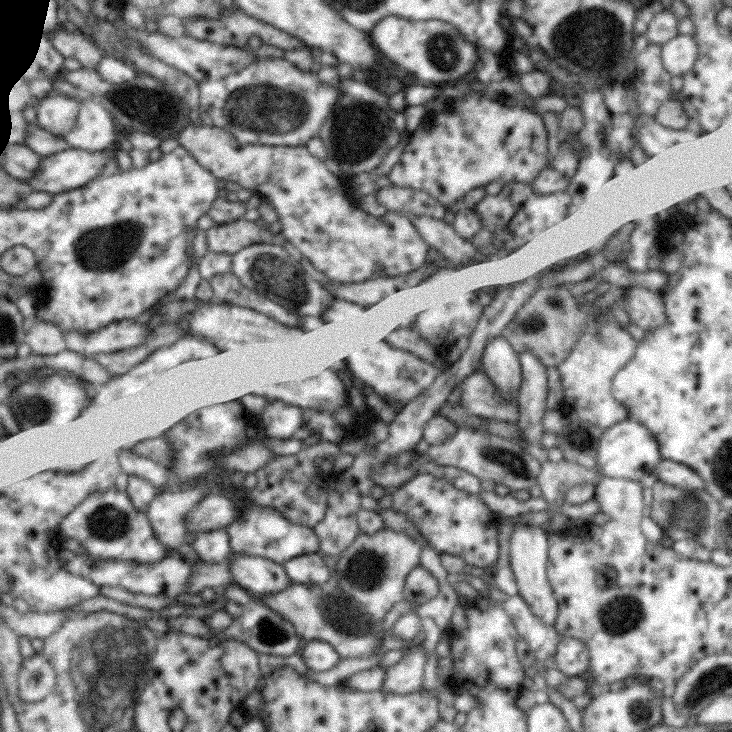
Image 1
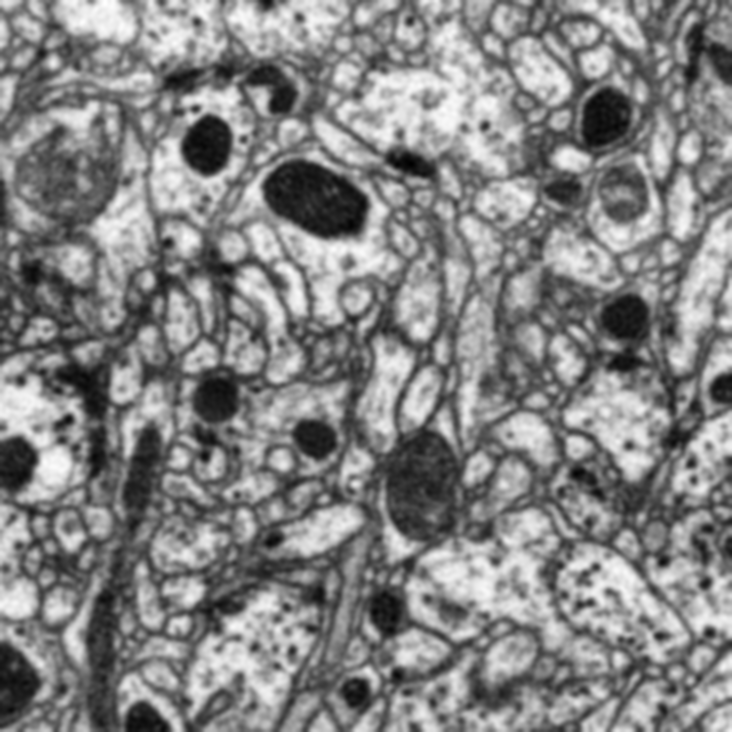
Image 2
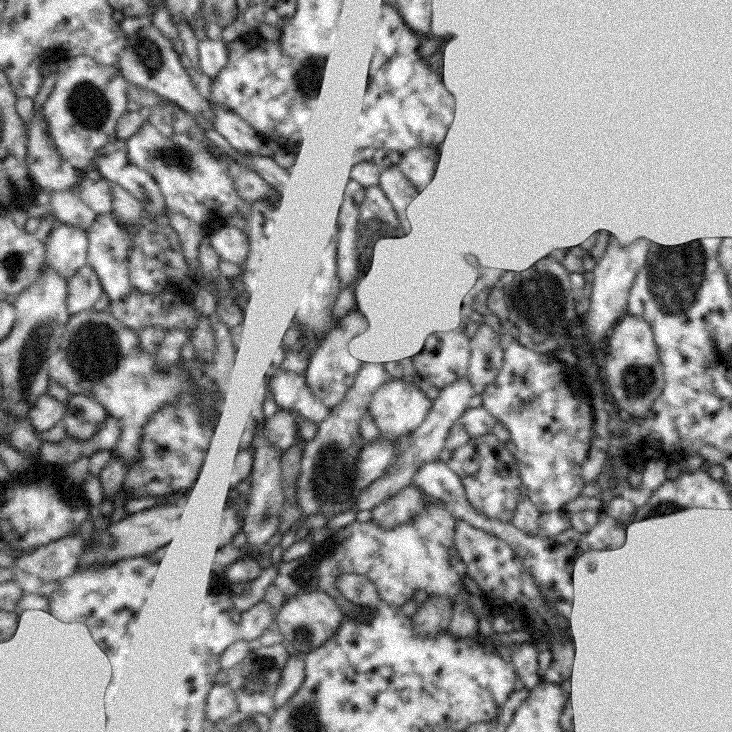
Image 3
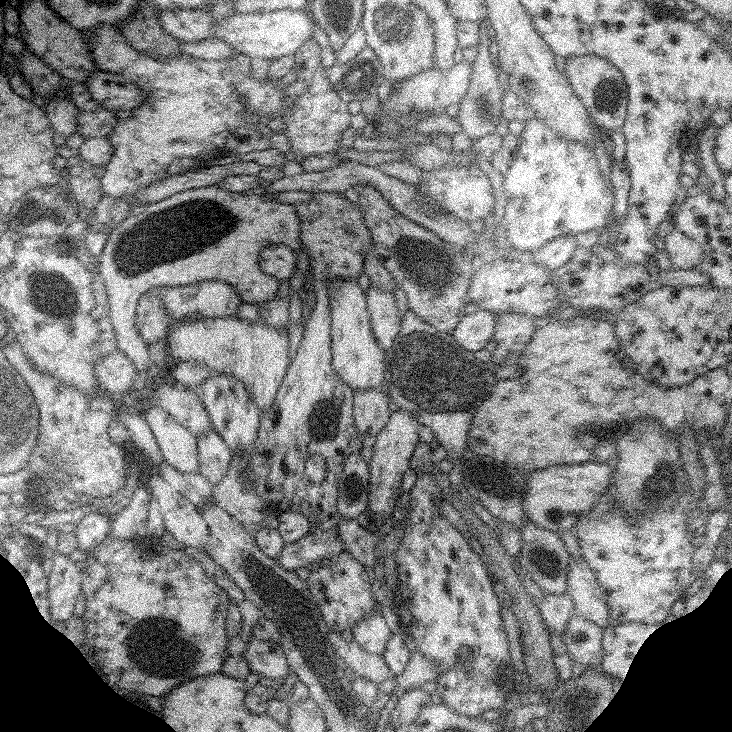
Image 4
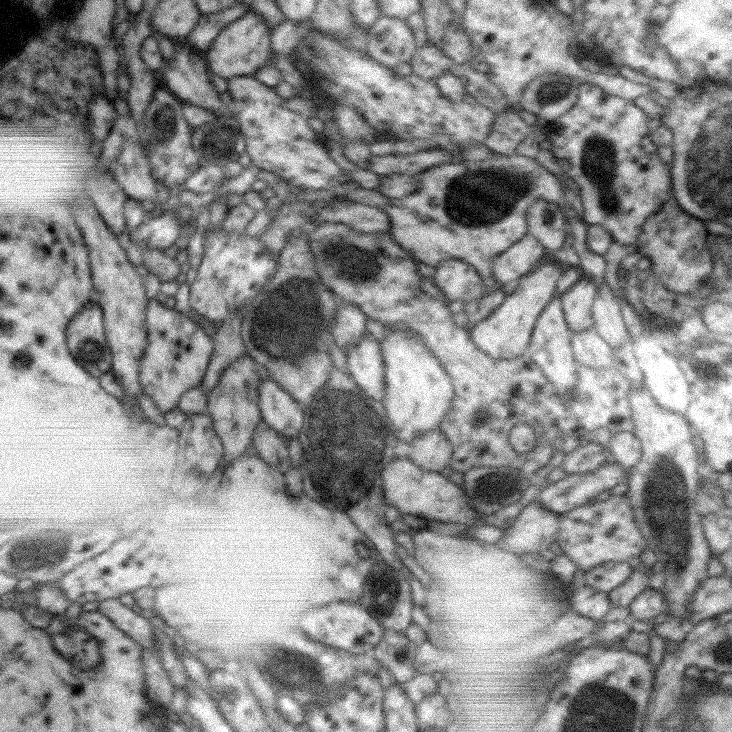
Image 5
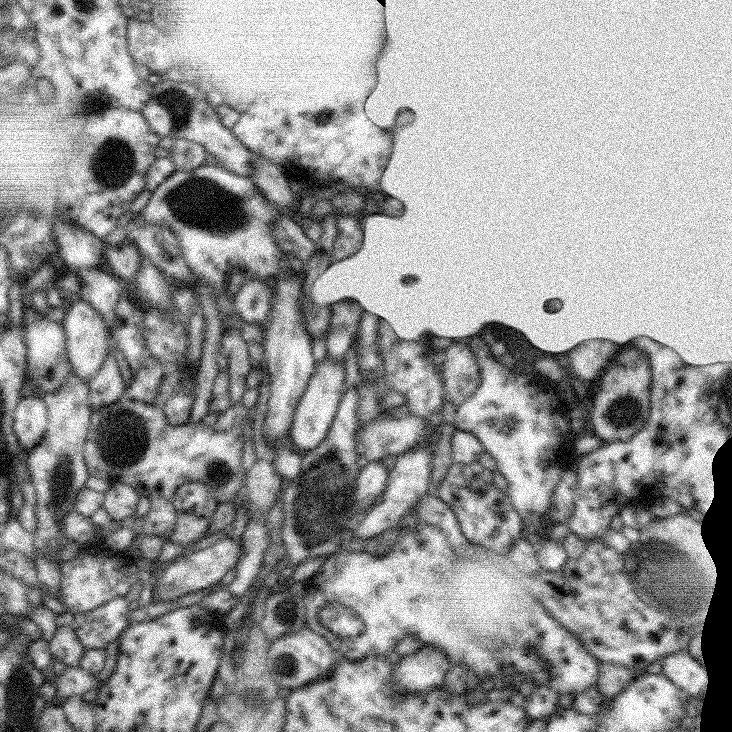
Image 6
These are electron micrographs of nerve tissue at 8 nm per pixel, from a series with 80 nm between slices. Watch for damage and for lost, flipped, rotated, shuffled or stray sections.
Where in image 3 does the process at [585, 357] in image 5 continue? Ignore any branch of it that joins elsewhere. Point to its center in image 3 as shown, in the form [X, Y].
[84, 290]

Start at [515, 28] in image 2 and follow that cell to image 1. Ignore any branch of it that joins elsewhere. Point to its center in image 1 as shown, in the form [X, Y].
[21, 161]

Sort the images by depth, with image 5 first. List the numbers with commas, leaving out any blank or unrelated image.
5, 4, 2, 6, 3, 1

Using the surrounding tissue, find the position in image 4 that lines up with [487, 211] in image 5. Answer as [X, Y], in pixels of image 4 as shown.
[194, 240]

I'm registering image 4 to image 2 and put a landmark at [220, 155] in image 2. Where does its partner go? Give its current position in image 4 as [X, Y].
[64, 283]

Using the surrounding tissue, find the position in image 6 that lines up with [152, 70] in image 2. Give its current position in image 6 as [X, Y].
[57, 98]

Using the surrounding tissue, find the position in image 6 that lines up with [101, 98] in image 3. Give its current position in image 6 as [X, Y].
[129, 151]

